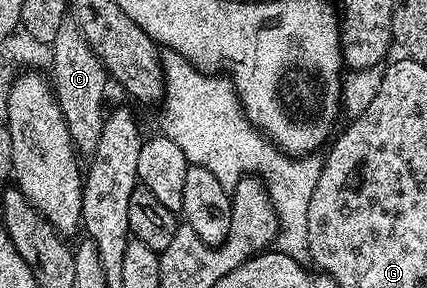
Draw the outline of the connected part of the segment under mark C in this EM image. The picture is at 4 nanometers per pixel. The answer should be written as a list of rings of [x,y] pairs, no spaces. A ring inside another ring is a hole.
[[[70,18],[60,26],[60,34],[56,34],[48,52],[50,52],[48,76],[52,81],[54,95],[58,97],[60,110],[64,114],[70,141],[83,157],[90,158],[100,146],[100,134],[106,121],[104,111],[102,112],[102,103],[106,100],[106,84],[108,85],[106,67],[102,65],[92,46],[88,46],[77,24]]]

